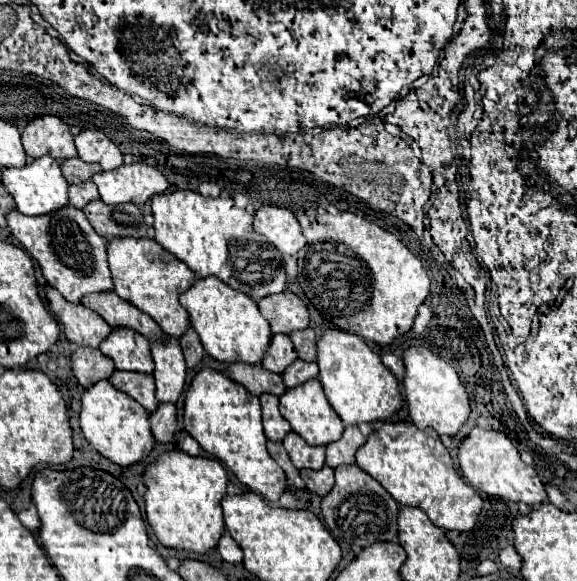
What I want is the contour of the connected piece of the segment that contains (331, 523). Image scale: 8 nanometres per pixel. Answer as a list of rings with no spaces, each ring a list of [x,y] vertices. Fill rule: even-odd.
[[[341,464],[335,468],[335,484],[329,494],[321,498],[321,514],[329,532],[347,544],[357,544],[359,548],[375,542],[395,542],[397,540],[397,512],[399,504],[357,464]]]

